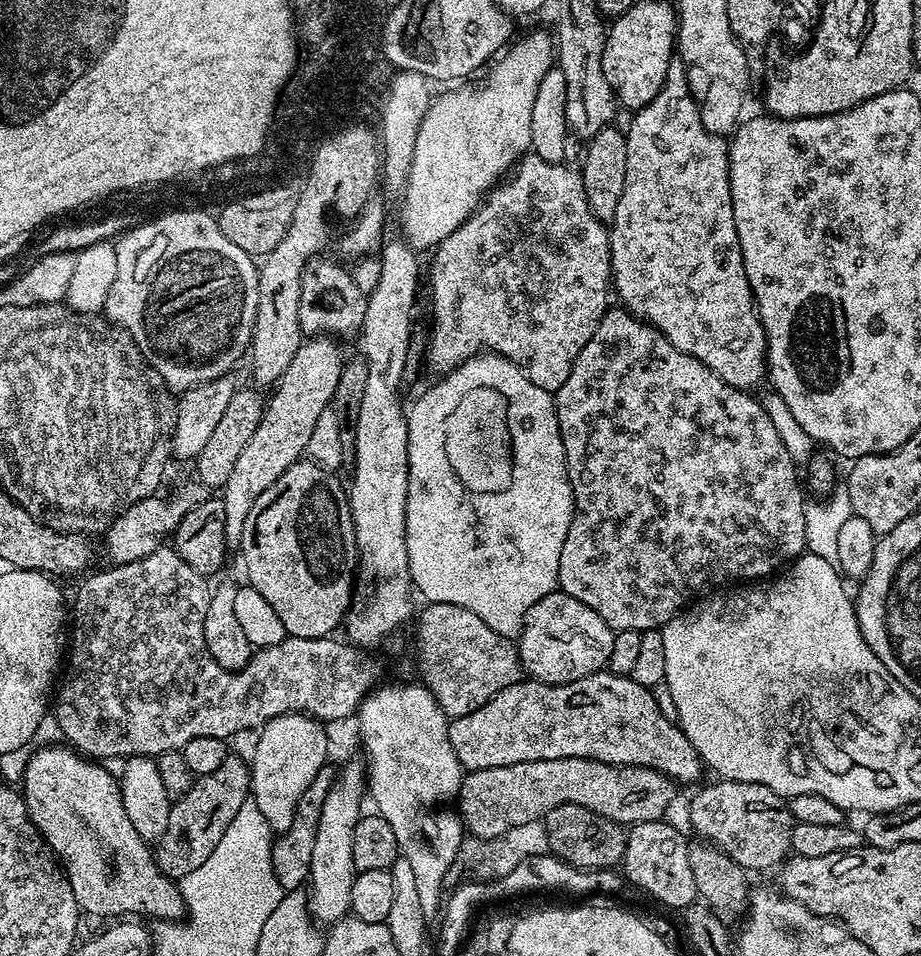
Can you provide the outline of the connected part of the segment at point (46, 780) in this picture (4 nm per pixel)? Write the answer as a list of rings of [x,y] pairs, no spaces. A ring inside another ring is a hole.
[[[40,746],[29,755],[22,781],[22,795],[28,807],[28,817],[43,834],[64,875],[68,877],[70,890],[74,890],[81,913],[112,916],[108,918],[153,916],[156,922],[183,921],[186,909],[177,881],[161,870],[150,844],[134,830],[123,805],[119,779],[111,776],[103,763],[85,758],[71,747],[60,747]]]

